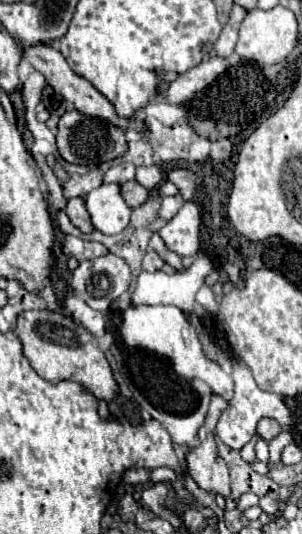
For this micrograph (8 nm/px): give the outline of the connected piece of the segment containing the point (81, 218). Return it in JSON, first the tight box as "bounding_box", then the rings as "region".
{"bounding_box":[67,197,93,233],"region":[[[85,197],[79,199],[69,199],[67,201],[67,215],[71,219],[71,223],[75,227],[79,227],[83,233],[91,233],[93,231],[93,223],[89,217],[89,211],[85,207]]]}

